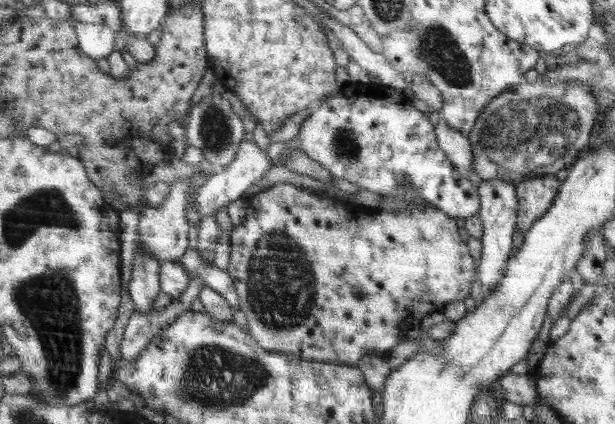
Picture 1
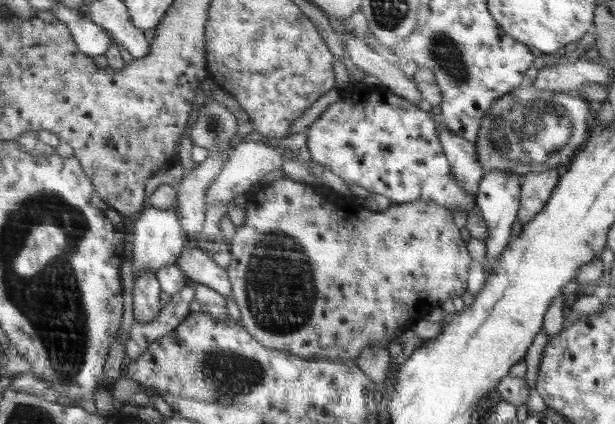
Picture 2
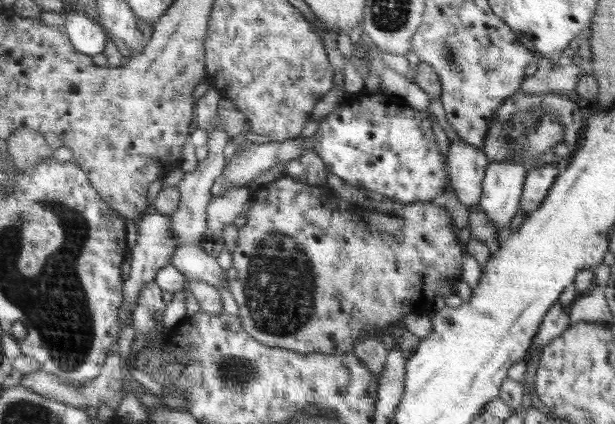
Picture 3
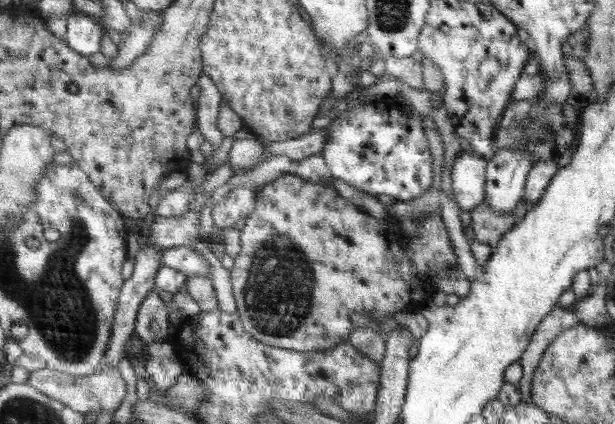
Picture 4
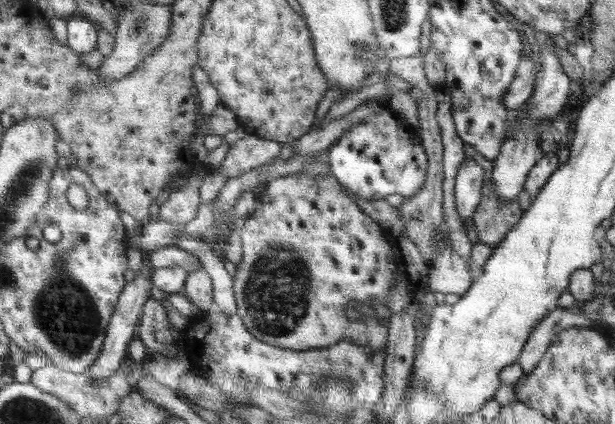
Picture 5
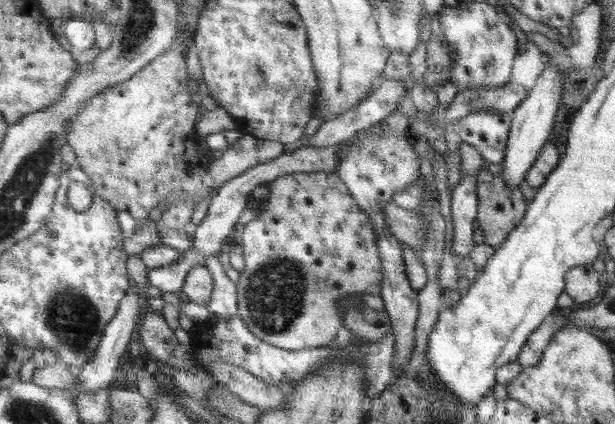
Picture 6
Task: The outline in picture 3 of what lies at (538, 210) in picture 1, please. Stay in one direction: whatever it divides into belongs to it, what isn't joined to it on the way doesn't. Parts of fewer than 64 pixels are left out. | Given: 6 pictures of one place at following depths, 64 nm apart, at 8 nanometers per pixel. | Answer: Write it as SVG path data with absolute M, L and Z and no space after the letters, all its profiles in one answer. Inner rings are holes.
M549 164L547 168L537 168L537 170L527 172L525 184L523 184L523 194L521 194L521 206L519 206L519 210L523 210L525 218L543 204L551 186L555 184L557 176L559 176L557 166L553 166L553 164Z

